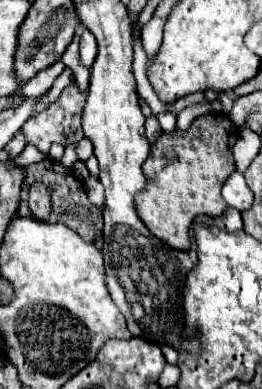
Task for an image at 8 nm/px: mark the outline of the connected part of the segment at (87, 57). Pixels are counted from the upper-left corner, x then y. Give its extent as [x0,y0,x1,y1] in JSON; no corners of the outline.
[81,29,97,67]

